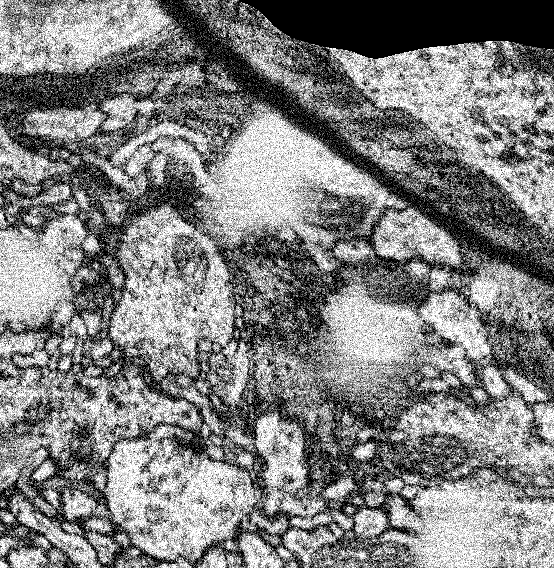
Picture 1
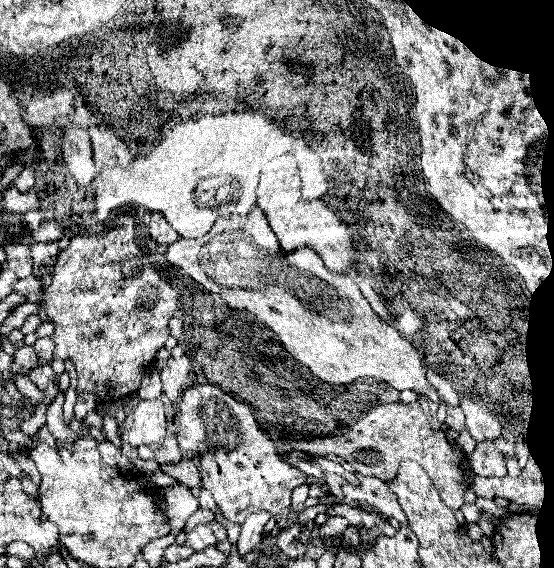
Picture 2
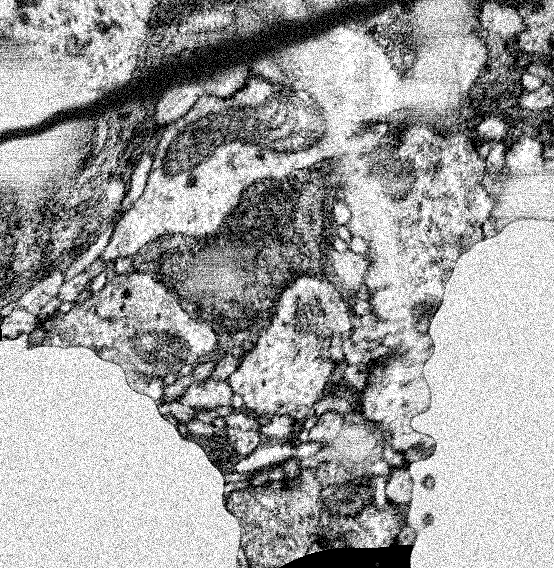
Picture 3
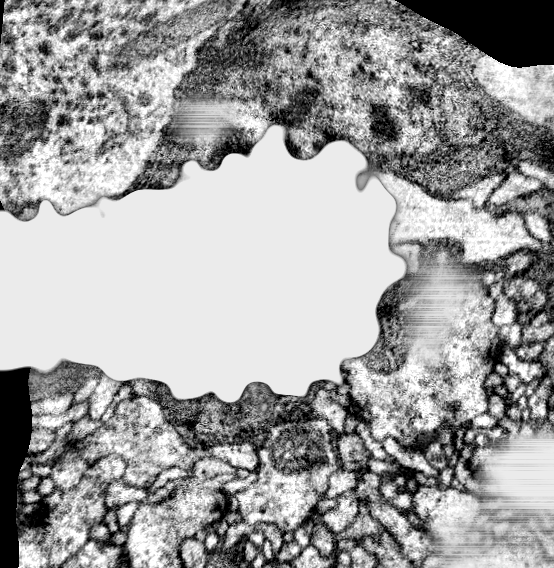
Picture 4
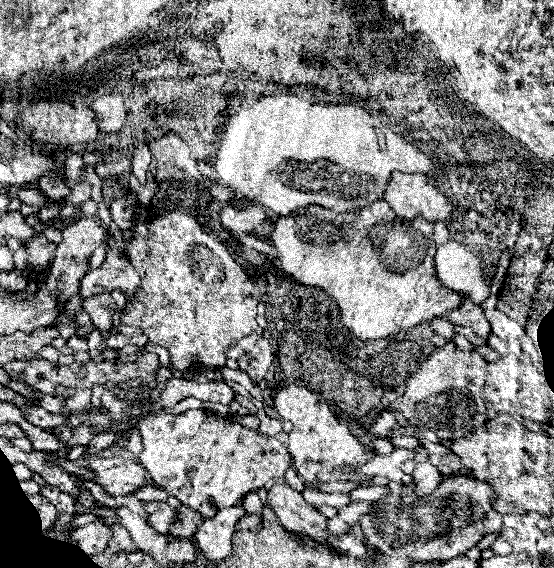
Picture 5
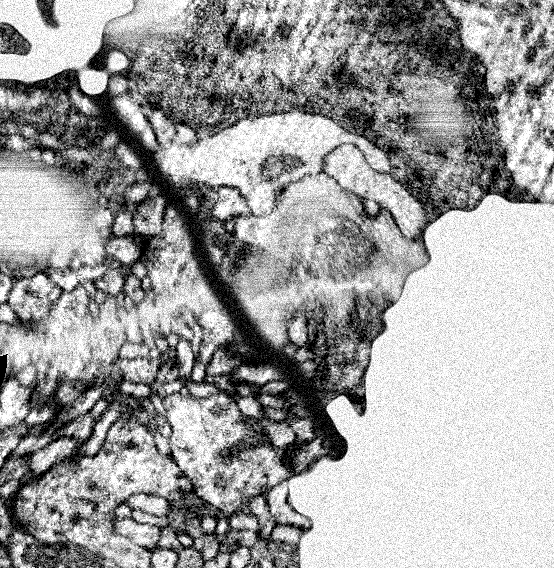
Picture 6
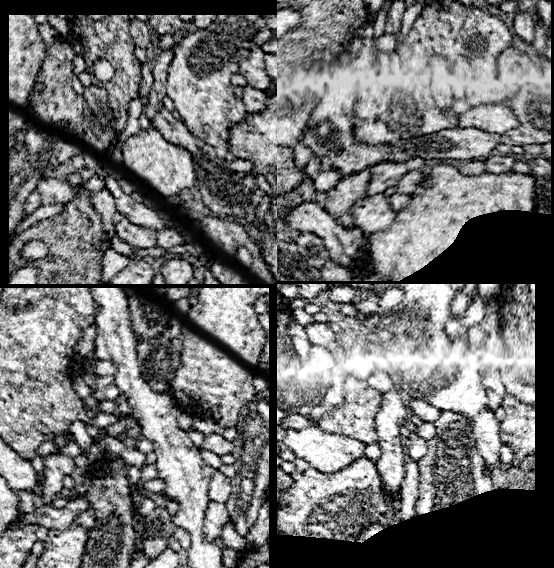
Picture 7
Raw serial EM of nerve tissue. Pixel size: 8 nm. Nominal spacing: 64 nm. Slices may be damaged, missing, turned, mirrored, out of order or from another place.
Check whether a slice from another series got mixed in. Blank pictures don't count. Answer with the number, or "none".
7

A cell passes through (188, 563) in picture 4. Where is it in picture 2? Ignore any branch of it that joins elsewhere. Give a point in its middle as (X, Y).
(336, 525)

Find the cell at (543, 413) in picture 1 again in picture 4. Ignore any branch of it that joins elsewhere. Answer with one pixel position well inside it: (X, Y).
(36, 442)

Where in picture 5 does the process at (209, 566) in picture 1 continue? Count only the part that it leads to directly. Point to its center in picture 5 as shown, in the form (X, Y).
(252, 504)

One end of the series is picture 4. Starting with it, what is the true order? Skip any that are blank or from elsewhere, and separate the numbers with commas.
4, 6, 2, 3, 5, 1

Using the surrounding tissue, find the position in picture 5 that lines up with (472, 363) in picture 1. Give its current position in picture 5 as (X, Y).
(475, 307)

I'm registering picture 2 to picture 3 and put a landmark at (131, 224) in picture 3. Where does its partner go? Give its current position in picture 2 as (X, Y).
(398, 365)

